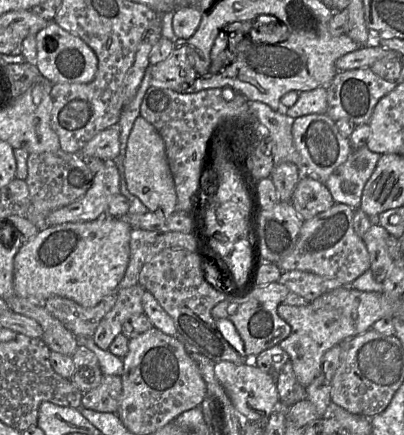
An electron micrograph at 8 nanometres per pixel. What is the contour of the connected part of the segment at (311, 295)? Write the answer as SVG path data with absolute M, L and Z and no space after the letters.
M302 270L284 271L278 282L284 284L291 292L302 296L308 302L317 299L326 292L347 286L337 279Z

